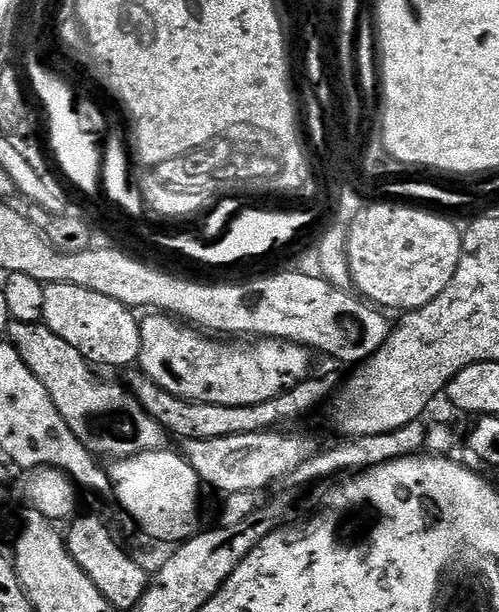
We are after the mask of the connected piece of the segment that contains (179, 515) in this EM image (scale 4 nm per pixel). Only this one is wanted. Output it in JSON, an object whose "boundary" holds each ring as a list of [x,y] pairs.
{"boundary":[[[170,450],[145,451],[127,459],[115,459],[109,464],[108,474],[113,495],[118,497],[119,503],[126,507],[127,513],[138,522],[139,529],[150,539],[177,545],[186,542],[199,530],[198,506],[202,503],[204,484],[185,455],[177,450],[174,450],[175,452]]]}

